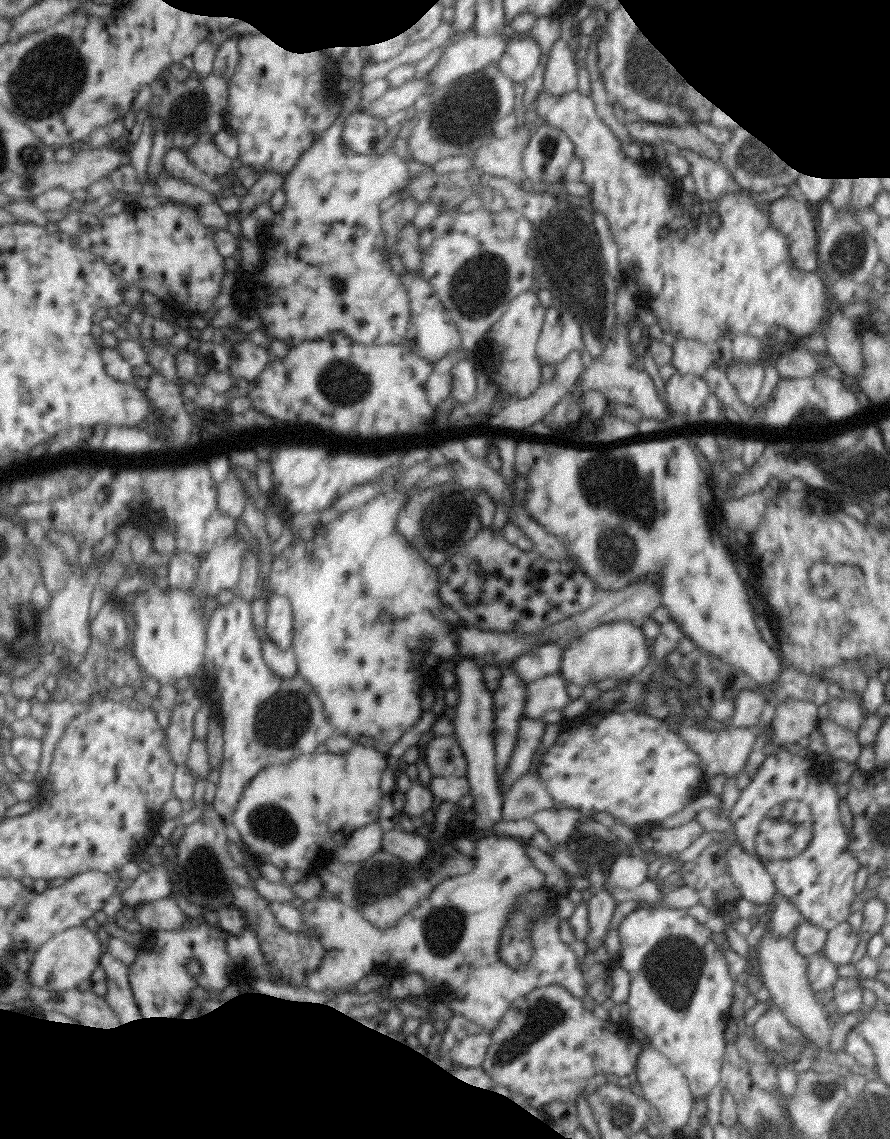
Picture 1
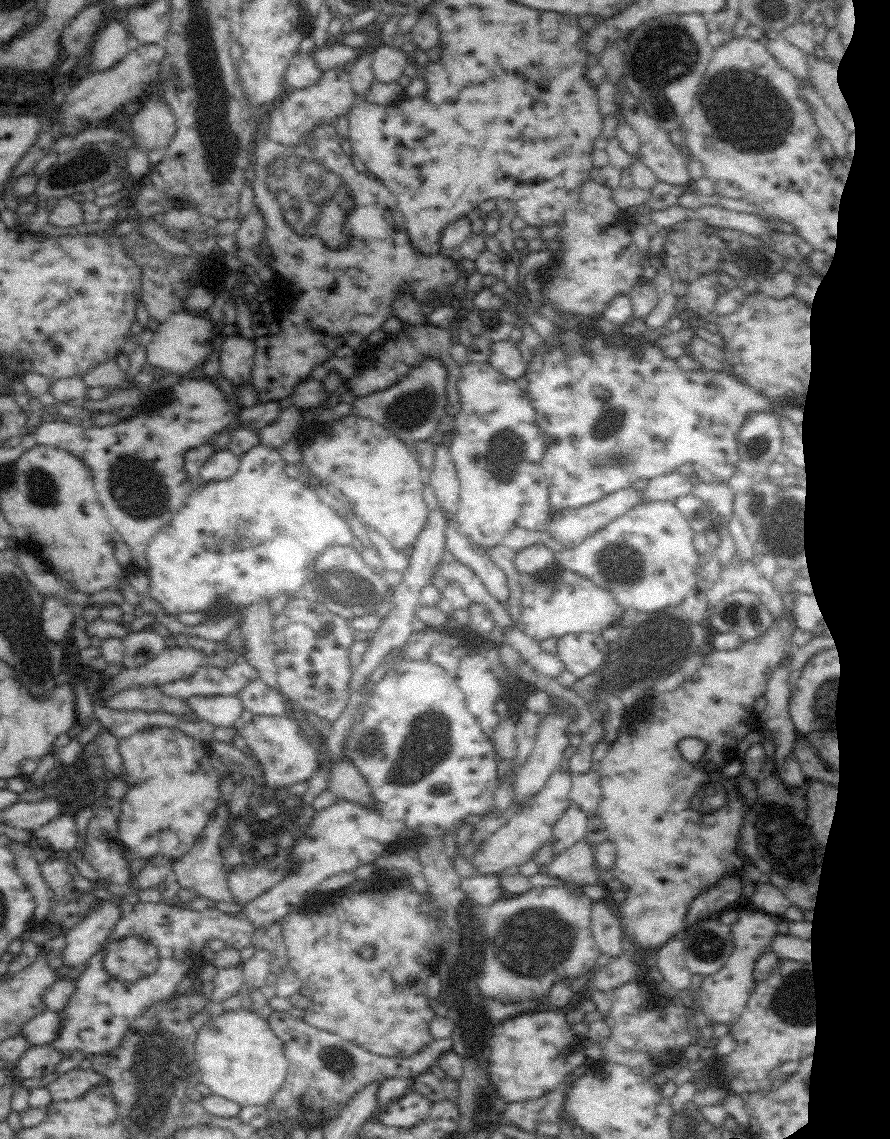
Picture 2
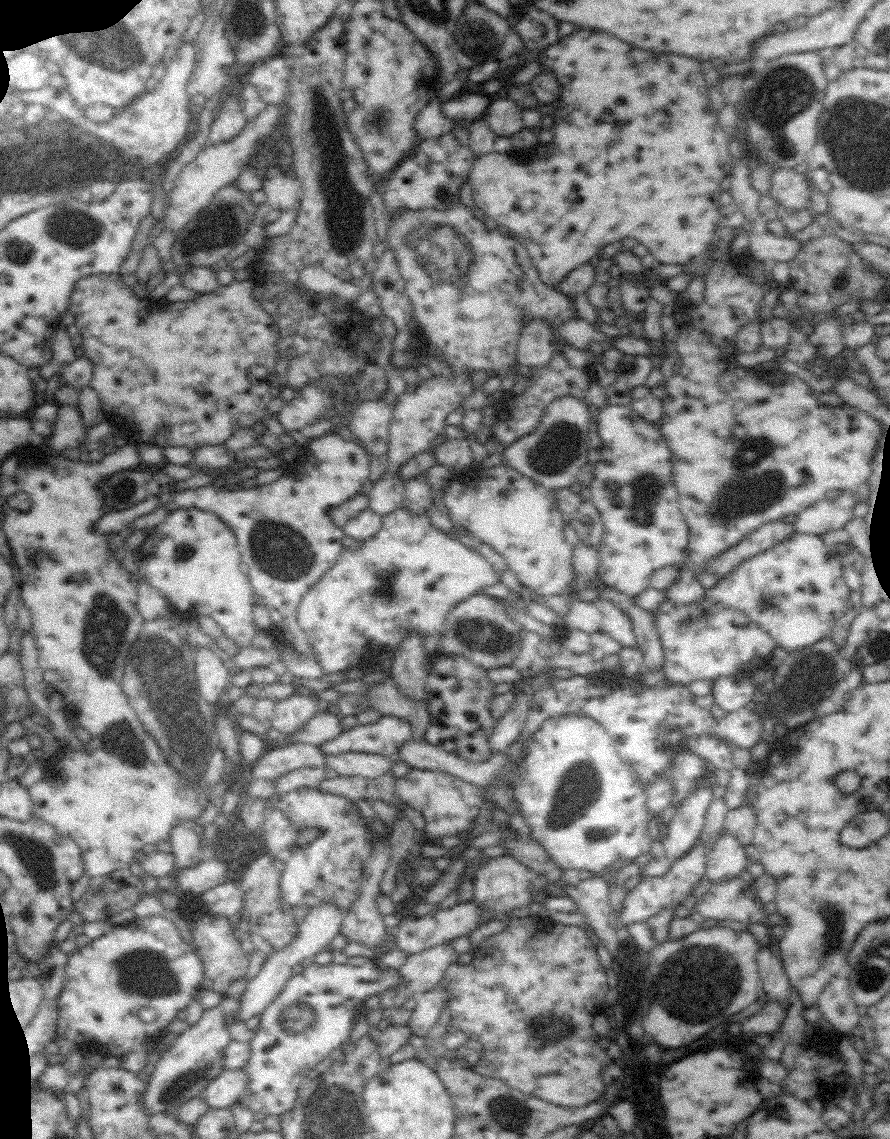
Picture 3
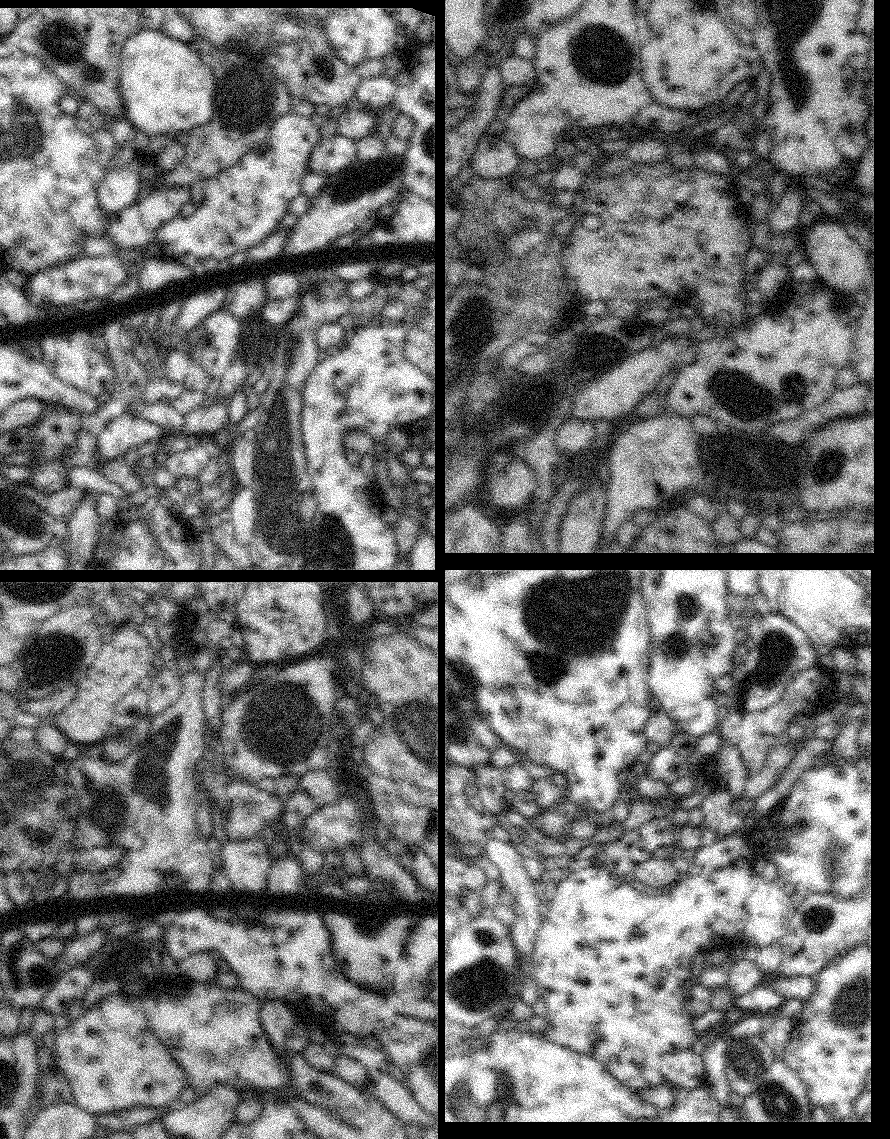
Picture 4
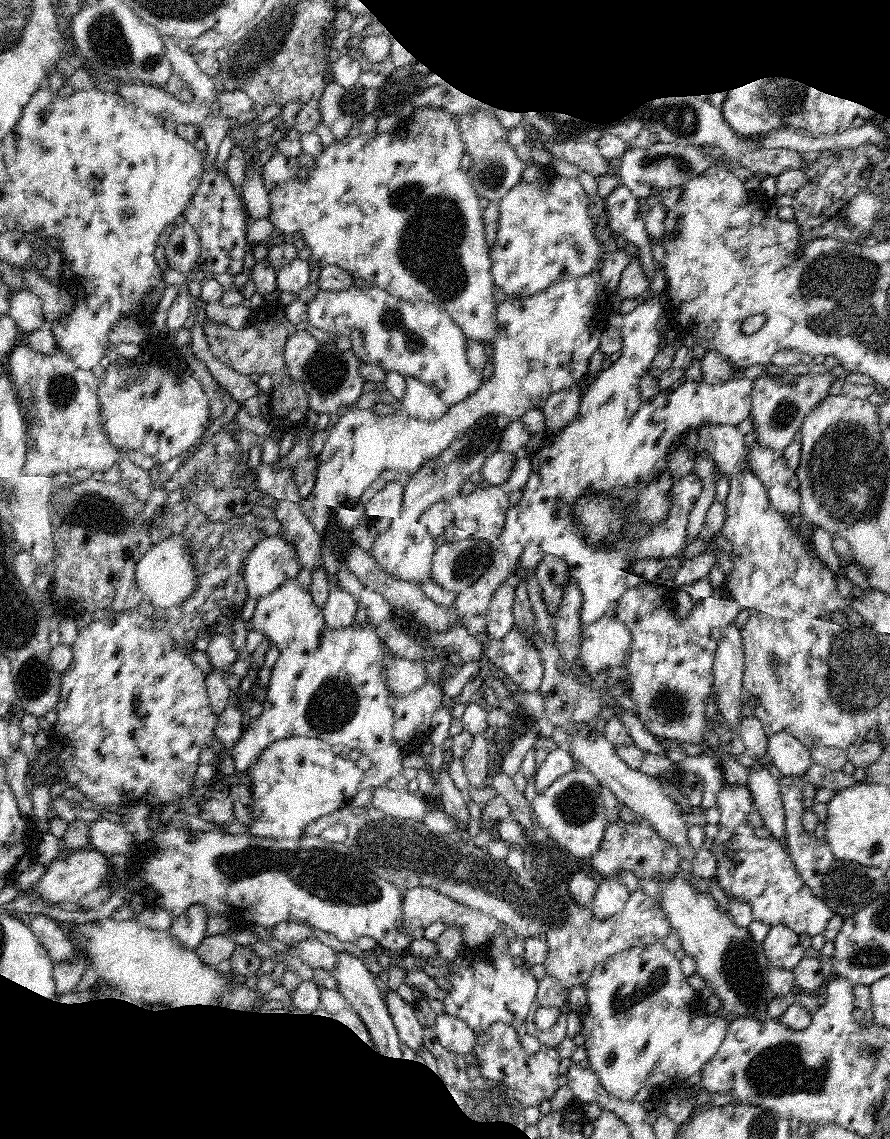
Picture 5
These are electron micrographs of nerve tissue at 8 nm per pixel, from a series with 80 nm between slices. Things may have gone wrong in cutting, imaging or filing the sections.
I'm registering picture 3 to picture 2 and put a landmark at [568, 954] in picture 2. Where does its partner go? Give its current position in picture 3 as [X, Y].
[731, 993]

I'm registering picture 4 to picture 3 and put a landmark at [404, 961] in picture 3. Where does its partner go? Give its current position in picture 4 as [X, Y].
[143, 245]

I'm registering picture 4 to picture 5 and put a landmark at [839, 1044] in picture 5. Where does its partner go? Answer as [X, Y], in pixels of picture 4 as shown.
[414, 84]

